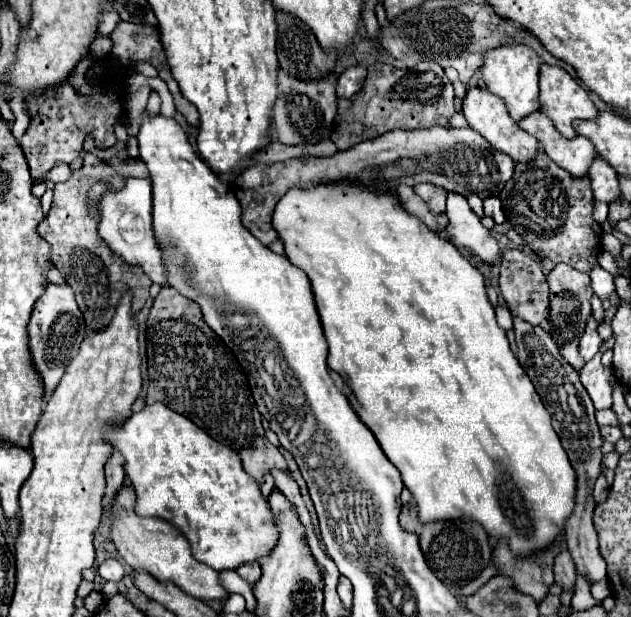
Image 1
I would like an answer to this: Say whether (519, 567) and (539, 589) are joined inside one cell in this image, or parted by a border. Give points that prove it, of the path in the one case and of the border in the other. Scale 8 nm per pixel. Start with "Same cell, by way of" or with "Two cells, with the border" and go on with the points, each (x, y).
Same cell, by way of (526, 578)

